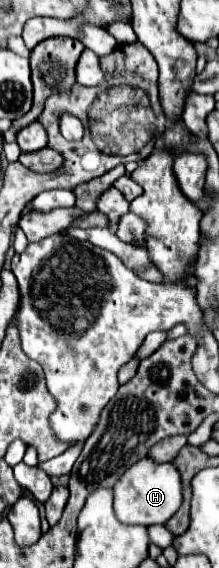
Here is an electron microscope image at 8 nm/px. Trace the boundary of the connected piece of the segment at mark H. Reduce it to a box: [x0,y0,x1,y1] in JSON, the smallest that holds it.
[113,458,183,526]

